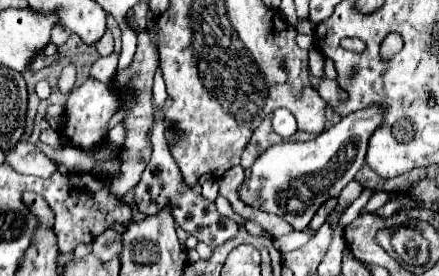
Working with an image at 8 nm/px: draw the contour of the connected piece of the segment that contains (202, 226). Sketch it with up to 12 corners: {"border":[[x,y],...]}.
{"border":[[163,118],[151,128],[153,156],[135,186],[143,216],[169,206],[175,224],[209,248],[239,224],[181,178]]}

